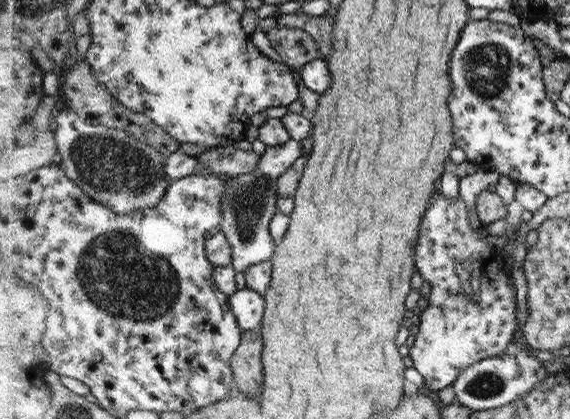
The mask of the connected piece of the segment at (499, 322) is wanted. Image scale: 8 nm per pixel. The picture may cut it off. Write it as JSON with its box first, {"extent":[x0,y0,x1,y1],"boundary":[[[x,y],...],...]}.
{"extent":[410,188,515,393],"boundary":[[[438,188],[432,195],[428,209],[420,223],[420,238],[415,245],[415,262],[418,279],[431,285],[428,305],[420,314],[419,332],[410,349],[412,366],[425,379],[424,390],[437,393],[449,388],[461,372],[489,357],[499,356],[510,346],[515,331],[515,287],[507,279],[507,271],[501,267],[500,252],[487,247],[486,237],[475,233],[469,225],[469,211],[463,198],[449,198]]]}

